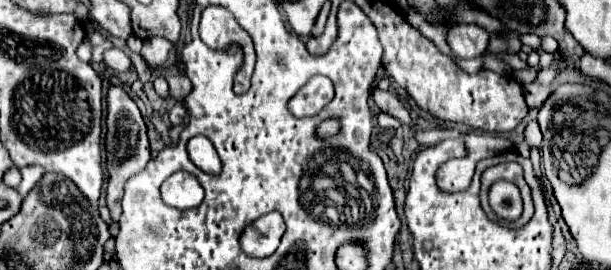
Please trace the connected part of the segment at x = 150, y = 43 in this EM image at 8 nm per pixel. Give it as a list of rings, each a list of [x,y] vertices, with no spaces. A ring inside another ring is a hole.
[[[147,38],[141,48],[141,58],[151,72],[163,70],[163,64],[165,64],[171,48],[173,48],[173,44],[167,38]]]

